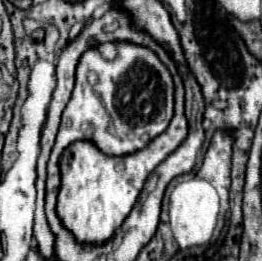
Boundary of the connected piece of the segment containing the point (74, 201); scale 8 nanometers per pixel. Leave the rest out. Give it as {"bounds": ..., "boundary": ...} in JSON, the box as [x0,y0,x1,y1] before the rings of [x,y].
{"bounds":[57,62,187,244],"boundary":[[[175,62],[167,66],[175,80],[175,116],[167,130],[153,138],[143,150],[127,156],[103,154],[91,140],[71,144],[61,156],[61,190],[57,196],[57,214],[79,242],[103,244],[129,216],[147,176],[159,166],[187,136],[187,120],[183,112],[183,82]]]}

